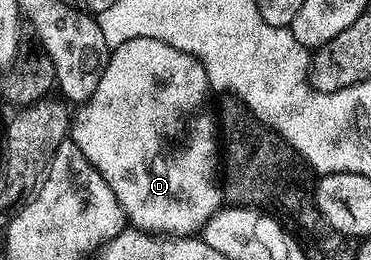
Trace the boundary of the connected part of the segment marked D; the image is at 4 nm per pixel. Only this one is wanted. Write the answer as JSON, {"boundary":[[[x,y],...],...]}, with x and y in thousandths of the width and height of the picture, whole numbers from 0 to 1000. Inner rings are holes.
{"boundary":[[[367,146],[342,154],[313,181],[294,212],[278,292],[267,308],[267,338],[216,412],[218,423],[191,454],[191,538],[235,600],[240,627],[278,677],[278,692],[310,738],[310,769],[337,808],[337,835],[367,881],[399,885],[404,900],[437,908],[520,908],[550,888],[558,846],[601,792],[601,731],[590,712],[590,488],[580,465],[577,427],[563,423],[569,350],[558,277],[547,246],[504,200],[482,200],[482,185],[461,185],[461,169],[439,169],[439,154],[415,146]]]}

